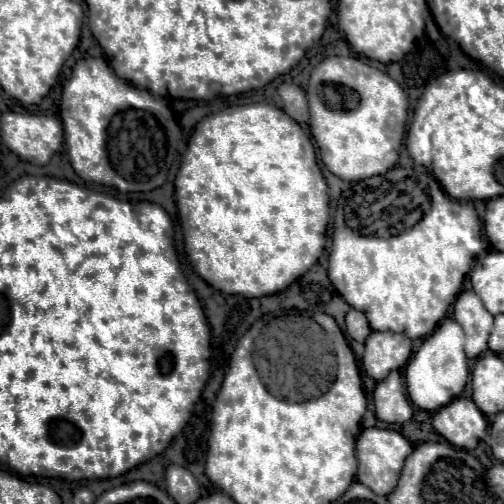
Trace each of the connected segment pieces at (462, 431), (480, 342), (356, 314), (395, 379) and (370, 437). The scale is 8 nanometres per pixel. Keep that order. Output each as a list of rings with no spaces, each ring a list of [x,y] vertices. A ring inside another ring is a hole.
[[[456,398],[452,404],[440,408],[432,420],[432,426],[452,446],[464,450],[474,450],[488,428],[484,414],[470,398]]]
[[[462,292],[454,304],[454,320],[466,334],[466,356],[478,358],[488,350],[488,336],[492,332],[494,316],[484,308],[482,300],[474,292]]]
[[[350,310],[350,312],[346,314],[346,332],[348,332],[350,338],[354,338],[356,342],[364,342],[364,340],[370,336],[372,328],[368,326],[364,312],[360,312],[360,310]]]
[[[390,372],[374,390],[376,418],[388,424],[404,424],[412,418],[412,404],[406,396],[400,372]]]
[[[366,428],[356,442],[358,458],[358,482],[372,488],[378,496],[388,496],[396,488],[396,480],[404,468],[404,460],[410,456],[412,444],[396,430],[390,428]]]

